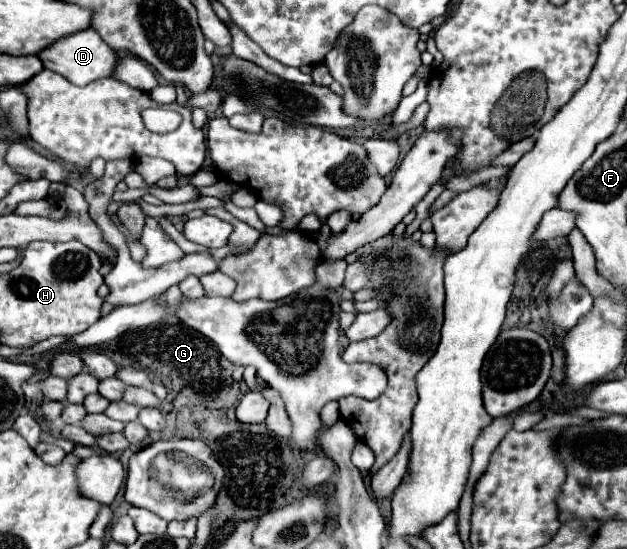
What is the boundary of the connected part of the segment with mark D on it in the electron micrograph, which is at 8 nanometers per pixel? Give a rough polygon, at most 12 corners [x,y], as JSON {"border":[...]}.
{"border":[[92,29],[40,51],[74,85],[112,77],[118,55]]}

